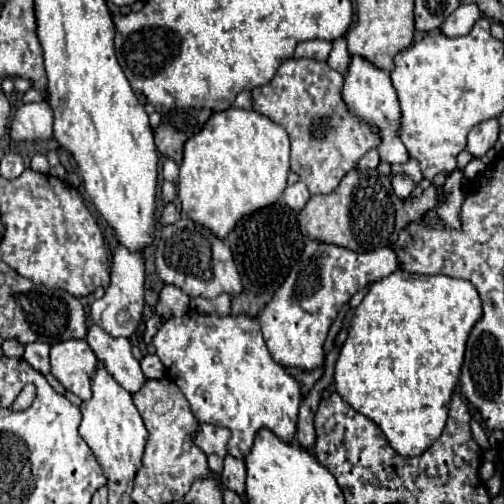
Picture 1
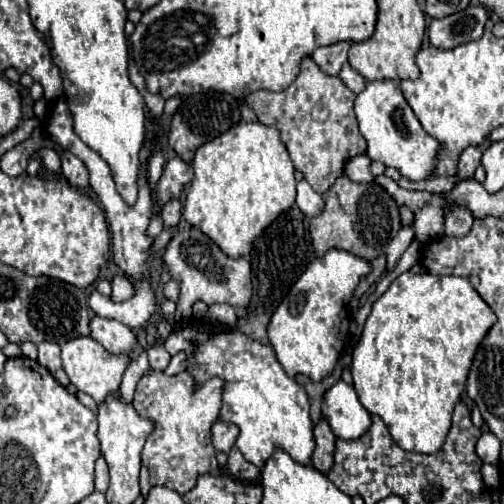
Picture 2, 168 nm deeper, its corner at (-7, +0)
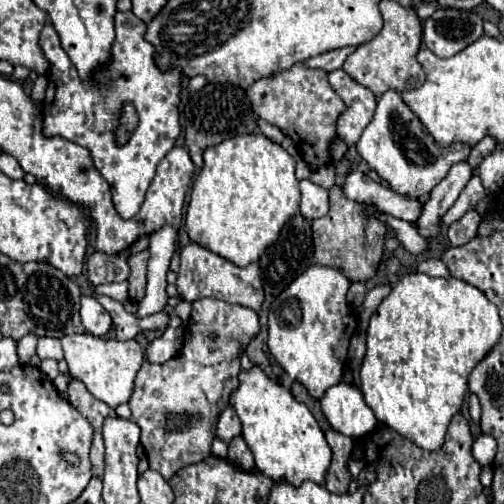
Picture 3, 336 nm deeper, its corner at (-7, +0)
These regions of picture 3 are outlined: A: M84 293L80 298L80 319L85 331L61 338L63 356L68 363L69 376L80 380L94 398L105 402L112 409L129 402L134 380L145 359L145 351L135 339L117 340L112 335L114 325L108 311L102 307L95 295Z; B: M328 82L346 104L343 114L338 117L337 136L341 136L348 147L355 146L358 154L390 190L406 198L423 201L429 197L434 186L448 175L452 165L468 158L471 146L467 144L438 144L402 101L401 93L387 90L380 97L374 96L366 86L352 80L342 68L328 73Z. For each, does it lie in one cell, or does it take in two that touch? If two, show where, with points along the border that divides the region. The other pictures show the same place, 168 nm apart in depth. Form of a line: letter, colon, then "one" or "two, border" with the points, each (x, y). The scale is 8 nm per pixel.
A: two, border (85, 331), (94, 335), (111, 334)
B: two, border (377, 97), (372, 117), (363, 128), (355, 145)

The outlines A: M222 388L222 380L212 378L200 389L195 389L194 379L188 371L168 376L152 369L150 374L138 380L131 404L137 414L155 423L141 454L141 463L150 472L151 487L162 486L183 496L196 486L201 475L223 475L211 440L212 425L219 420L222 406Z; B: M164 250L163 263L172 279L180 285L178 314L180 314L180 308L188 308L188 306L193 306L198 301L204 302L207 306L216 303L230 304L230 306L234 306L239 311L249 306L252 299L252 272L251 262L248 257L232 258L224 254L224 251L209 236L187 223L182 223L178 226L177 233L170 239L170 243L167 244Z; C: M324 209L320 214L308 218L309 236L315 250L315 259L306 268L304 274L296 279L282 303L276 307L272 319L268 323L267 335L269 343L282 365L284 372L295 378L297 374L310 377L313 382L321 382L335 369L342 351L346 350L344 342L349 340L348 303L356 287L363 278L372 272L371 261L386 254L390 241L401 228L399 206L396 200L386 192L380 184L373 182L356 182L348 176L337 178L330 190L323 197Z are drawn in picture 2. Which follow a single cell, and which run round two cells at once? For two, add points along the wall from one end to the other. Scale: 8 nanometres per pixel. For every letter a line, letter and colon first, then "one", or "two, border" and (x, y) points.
A: one
B: one
C: two, border (315, 257), (321, 256), (328, 249), (338, 248), (371, 260)

